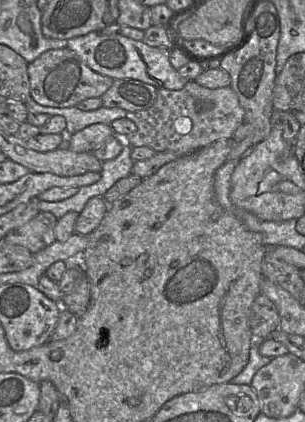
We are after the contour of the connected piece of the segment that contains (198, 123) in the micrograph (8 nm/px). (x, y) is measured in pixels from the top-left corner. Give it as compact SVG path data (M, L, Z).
M188 81L180 90L158 89L156 101L150 108L127 112L126 117L137 126L134 135L122 138L132 148L144 146L155 152L169 151L183 156L218 140L231 139L244 122L244 110L230 86L209 89Z

